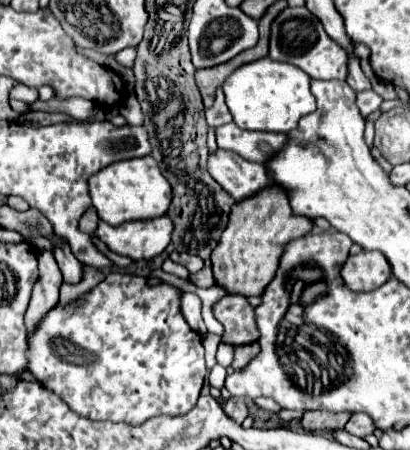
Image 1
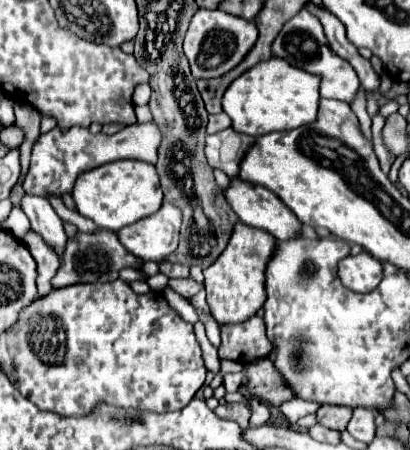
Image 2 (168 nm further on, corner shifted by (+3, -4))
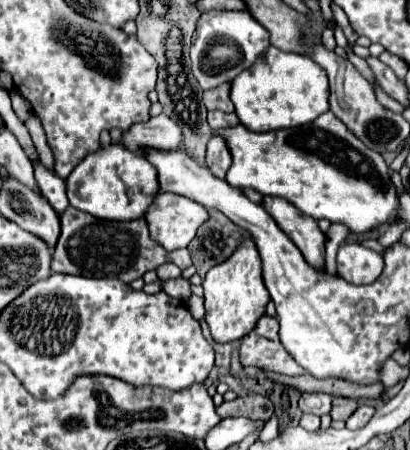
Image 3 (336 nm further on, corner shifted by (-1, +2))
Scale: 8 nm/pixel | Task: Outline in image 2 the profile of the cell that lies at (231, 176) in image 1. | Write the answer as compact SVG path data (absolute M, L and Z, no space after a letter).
M235 177L235 179L231 179L229 187L227 187L223 193L225 193L225 199L229 201L231 209L237 213L237 217L239 217L245 225L265 229L265 231L269 231L269 233L271 233L275 239L279 239L279 241L287 241L287 239L293 239L293 237L299 235L299 231L301 231L299 219L293 215L293 211L289 211L289 207L285 207L285 205L281 203L281 199L279 199L273 191L269 191L269 189L265 189L265 187L261 187L261 185L245 183L243 179Z

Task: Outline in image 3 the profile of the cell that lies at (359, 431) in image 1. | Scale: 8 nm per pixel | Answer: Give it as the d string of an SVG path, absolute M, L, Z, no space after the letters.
M361 405L349 419L347 419L347 429L361 429L369 423L369 419L373 417L375 407L371 405Z

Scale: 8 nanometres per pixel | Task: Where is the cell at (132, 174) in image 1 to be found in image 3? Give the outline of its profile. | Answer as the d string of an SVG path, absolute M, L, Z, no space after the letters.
M117 145L103 147L85 157L81 165L77 165L77 169L73 169L73 173L65 179L65 183L71 207L109 221L131 221L145 215L159 193L157 171L149 165L149 161L145 161L139 153Z

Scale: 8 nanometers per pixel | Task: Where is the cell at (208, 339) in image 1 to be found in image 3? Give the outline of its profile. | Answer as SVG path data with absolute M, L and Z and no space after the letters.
M193 295L193 297L189 297L189 299L185 301L185 305L187 305L187 309L191 311L191 315L193 315L197 321L203 319L203 315L205 315L205 309L203 309L203 297Z

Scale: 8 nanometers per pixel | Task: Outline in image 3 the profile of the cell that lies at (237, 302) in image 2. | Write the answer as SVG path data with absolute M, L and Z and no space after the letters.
M245 239L233 257L213 269L209 269L205 283L205 321L209 325L211 337L217 343L233 343L243 339L255 329L257 321L265 315L265 307L271 301L267 287L261 277L261 259L253 239Z

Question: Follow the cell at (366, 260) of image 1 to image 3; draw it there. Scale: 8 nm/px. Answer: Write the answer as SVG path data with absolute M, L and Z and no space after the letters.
M343 243L337 251L337 271L353 285L369 285L383 271L383 257L361 243Z

